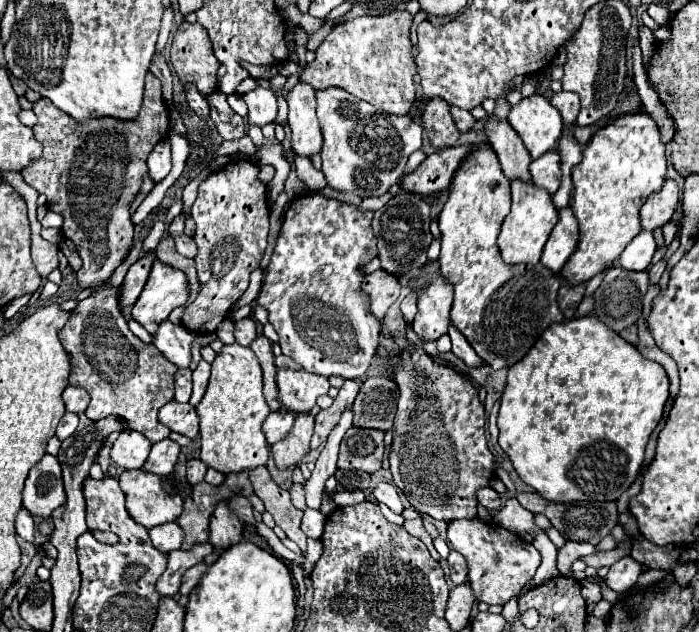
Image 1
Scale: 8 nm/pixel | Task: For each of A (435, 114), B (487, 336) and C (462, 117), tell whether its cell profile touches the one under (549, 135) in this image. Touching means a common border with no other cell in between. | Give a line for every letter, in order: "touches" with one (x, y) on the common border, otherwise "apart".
A: apart
B: apart
C: apart

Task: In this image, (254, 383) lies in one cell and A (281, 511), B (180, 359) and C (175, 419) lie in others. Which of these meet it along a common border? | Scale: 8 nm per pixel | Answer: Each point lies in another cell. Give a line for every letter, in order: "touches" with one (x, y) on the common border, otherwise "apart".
A: touches (256, 467)
B: apart
C: touches (198, 419)

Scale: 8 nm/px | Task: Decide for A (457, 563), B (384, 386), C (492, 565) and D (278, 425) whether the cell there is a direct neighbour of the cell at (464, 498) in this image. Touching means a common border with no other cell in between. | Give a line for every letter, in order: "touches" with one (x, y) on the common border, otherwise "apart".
A: apart
B: touches (397, 399)
C: touches (462, 518)
D: apart

